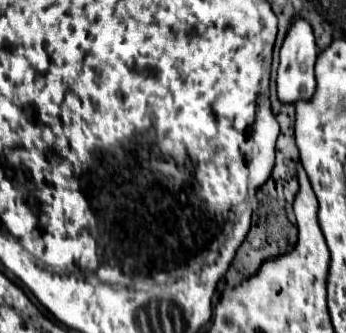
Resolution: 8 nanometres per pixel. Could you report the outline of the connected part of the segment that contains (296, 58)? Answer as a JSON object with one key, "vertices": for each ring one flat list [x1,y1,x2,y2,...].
{"vertices":[[294,21,280,49,278,97,282,103,306,101,314,95,316,59,318,49,314,45,314,33,310,25,306,25,306,21]]}

